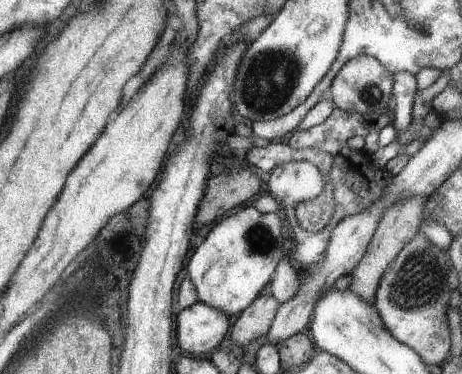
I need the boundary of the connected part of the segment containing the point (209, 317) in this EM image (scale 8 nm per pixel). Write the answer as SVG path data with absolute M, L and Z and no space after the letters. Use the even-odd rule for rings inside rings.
M200 301L177 315L176 345L188 355L205 355L216 350L232 323L224 312Z

